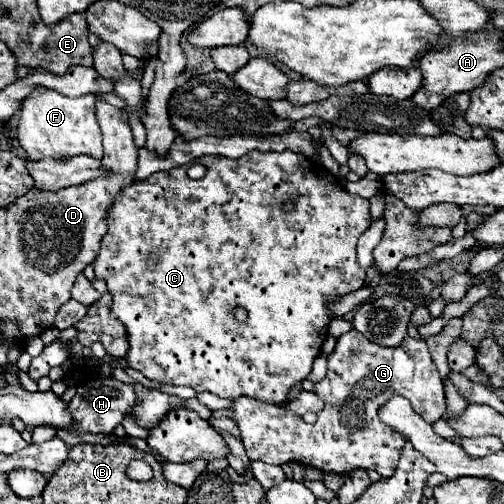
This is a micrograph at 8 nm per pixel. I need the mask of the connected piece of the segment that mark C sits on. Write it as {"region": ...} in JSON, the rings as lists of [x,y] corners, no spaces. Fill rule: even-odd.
{"region":[[[252,151],[240,159],[214,155],[214,157],[198,157],[196,163],[202,163],[208,167],[206,177],[200,181],[192,181],[186,175],[186,167],[176,167],[176,189],[170,187],[172,177],[168,171],[154,173],[152,177],[144,179],[144,185],[134,183],[134,185],[126,185],[124,189],[120,189],[120,193],[116,195],[116,201],[112,201],[108,209],[108,233],[104,235],[102,247],[92,263],[94,273],[98,279],[106,281],[108,291],[114,299],[112,313],[126,327],[128,345],[130,345],[126,353],[126,363],[130,367],[142,371],[148,379],[156,379],[156,381],[172,383],[172,385],[188,385],[196,393],[210,391],[226,399],[248,395],[248,397],[262,399],[266,403],[282,405],[288,399],[290,389],[310,375],[312,363],[320,355],[322,343],[328,335],[328,325],[332,321],[330,303],[364,287],[366,273],[356,261],[356,241],[372,221],[370,211],[368,211],[370,203],[362,197],[354,197],[346,193],[344,187],[336,181],[336,177],[328,169],[292,151],[282,151],[282,153]],[[288,199],[296,201],[296,211],[286,215],[282,211],[282,203]],[[236,305],[246,307],[248,319],[245,322],[236,321],[234,317]]]}

